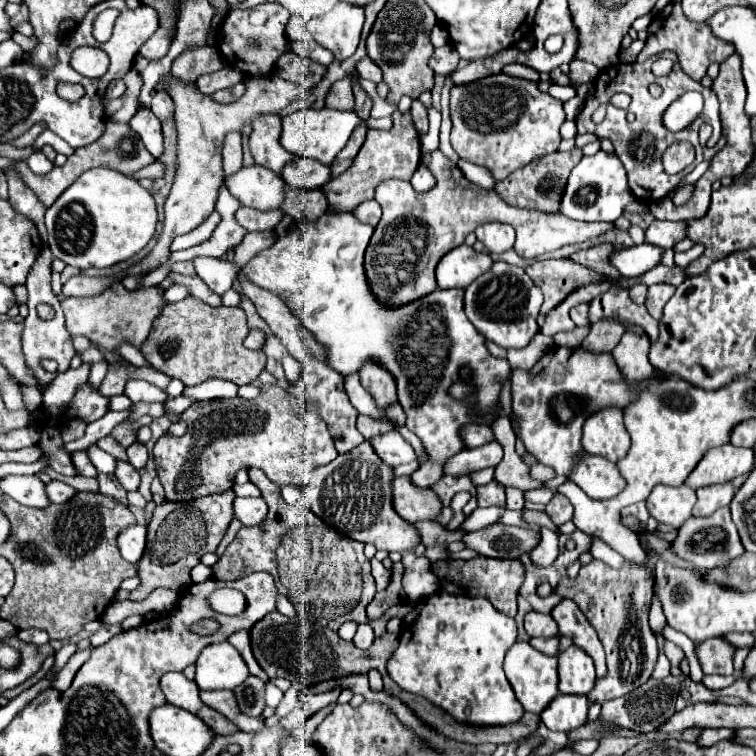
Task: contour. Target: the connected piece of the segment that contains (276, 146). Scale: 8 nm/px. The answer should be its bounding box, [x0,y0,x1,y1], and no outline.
[248,114,292,174]

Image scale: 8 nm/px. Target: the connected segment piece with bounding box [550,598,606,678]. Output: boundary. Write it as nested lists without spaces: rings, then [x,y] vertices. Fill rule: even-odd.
[[[564,598],[558,606],[554,606],[550,616],[556,620],[560,634],[568,636],[578,648],[582,648],[594,660],[596,674],[602,678],[606,674],[604,648],[598,640],[598,634],[592,630],[592,624],[584,618],[580,608],[572,600]]]

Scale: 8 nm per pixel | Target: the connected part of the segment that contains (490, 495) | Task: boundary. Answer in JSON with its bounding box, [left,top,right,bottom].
[478,482,506,506]

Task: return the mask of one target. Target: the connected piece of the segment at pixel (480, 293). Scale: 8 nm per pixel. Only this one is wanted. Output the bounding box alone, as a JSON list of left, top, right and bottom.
[464,262,542,348]

